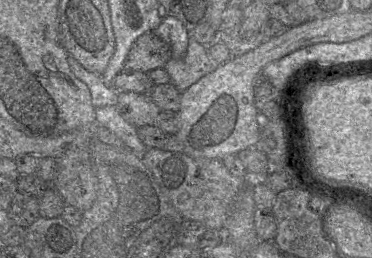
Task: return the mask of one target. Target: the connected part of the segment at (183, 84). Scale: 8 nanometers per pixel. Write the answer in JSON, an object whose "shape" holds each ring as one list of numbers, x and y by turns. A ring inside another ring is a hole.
{"shape":[[190,37,185,56,181,59,170,58,164,68,170,76,170,82,182,93,217,66,210,59,207,46]]}

